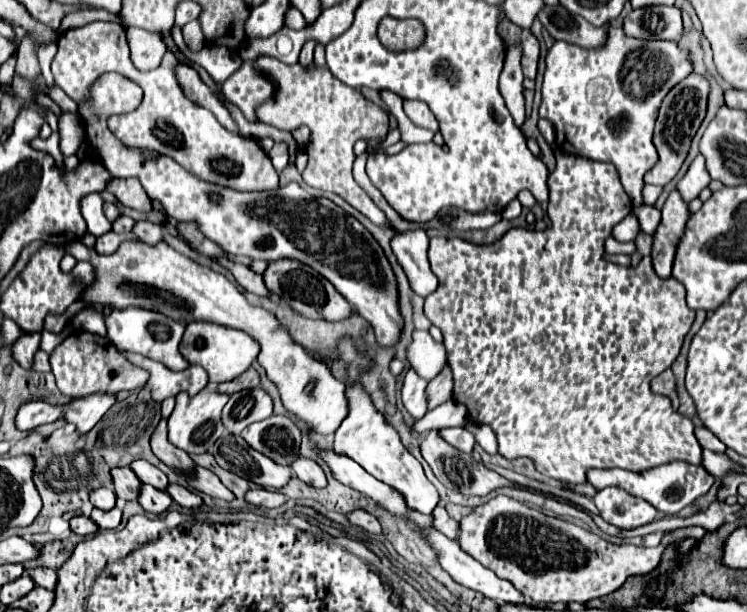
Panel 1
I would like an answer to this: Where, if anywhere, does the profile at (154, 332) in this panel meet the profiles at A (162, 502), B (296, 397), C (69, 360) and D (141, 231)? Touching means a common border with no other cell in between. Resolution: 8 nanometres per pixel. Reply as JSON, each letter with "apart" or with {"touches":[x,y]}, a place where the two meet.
{"A":"apart","B":{"touches":[152,310]},"C":{"touches":[111,341]},"D":"apart"}

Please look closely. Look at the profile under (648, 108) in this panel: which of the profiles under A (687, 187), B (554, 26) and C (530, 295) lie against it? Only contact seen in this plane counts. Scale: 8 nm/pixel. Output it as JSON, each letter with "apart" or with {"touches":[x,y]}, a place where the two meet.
{"A":"apart","B":{"touches":[582,46]},"C":{"touches":[607,163]}}

